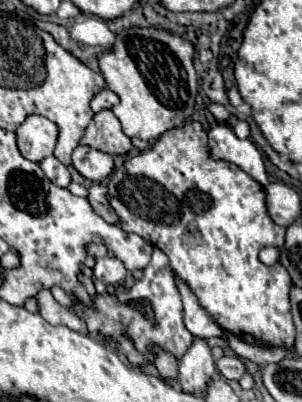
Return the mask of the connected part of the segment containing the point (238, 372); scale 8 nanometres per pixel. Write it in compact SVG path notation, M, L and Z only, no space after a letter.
M228 354L228 356L222 356L218 362L216 362L216 368L222 372L224 378L228 380L240 380L244 372L248 372L246 364L234 356L234 354Z

